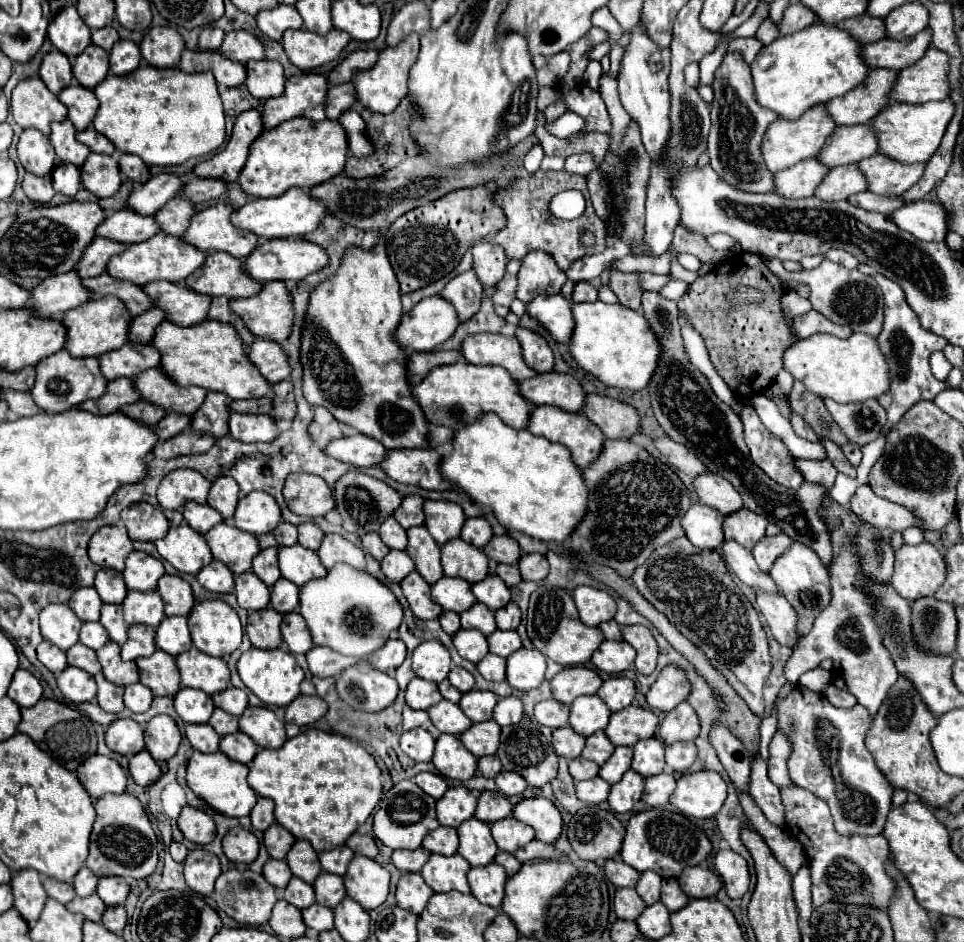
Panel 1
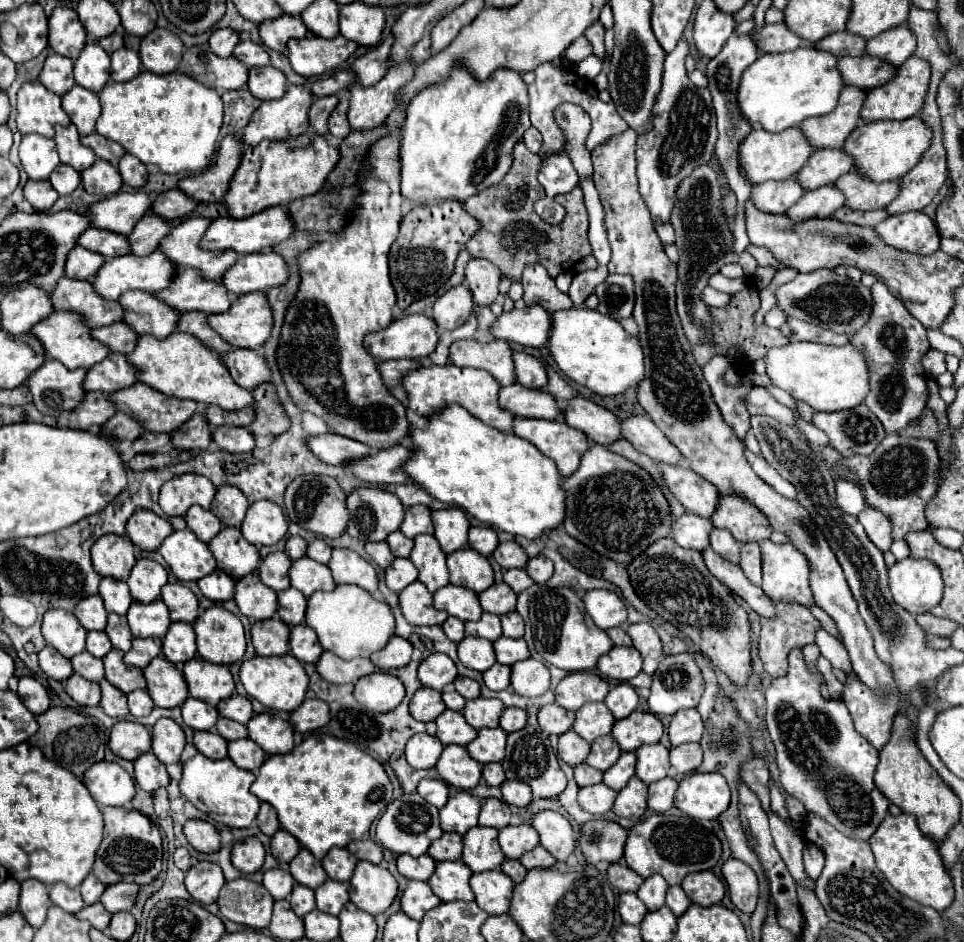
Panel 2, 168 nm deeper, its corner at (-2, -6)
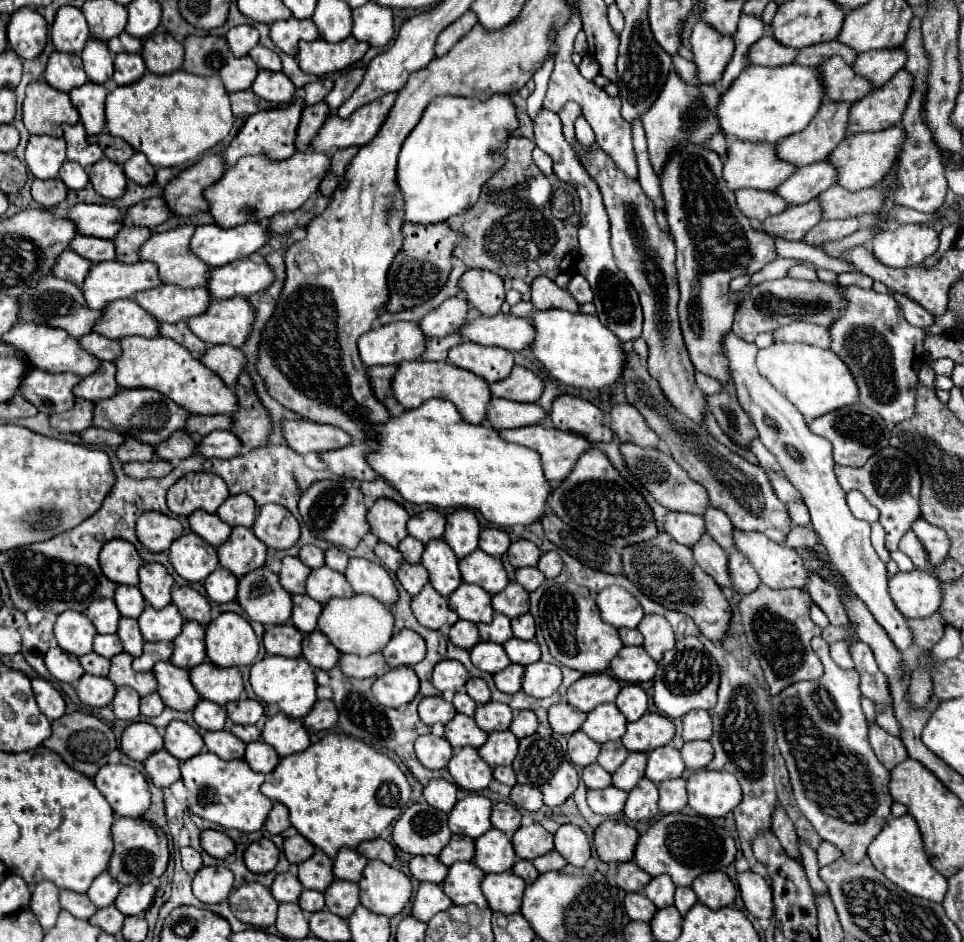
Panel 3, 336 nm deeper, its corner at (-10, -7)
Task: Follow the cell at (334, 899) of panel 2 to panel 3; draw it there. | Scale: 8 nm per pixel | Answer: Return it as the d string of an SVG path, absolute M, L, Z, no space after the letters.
M336 879L324 891L325 905L338 917L350 917L354 907L358 905L358 885L352 881Z

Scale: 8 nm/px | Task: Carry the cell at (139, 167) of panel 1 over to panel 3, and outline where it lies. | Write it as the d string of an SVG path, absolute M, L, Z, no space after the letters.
M134 153L134 157L130 157L130 161L124 163L124 173L130 181L134 181L138 185L148 185L154 179L156 169L148 163L146 155Z

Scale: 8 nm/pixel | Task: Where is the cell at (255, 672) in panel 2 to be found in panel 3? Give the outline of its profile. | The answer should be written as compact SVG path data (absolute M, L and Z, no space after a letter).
M266 655L262 661L256 661L250 669L250 685L256 697L268 705L276 705L282 713L290 717L304 717L316 703L316 681L310 663L304 657L276 657Z

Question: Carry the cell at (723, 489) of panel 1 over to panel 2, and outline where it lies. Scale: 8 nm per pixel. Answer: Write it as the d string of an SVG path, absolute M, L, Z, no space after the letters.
M658 464L662 478L668 486L668 490L674 494L674 498L692 514L698 514L702 518L710 518L716 502L718 502L718 488L692 472L684 466L670 466L670 464Z

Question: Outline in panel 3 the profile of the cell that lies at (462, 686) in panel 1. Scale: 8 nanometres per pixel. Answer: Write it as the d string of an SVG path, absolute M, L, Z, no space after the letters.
M472 677L472 679L468 679L468 683L466 683L466 693L476 701L476 703L486 703L486 701L490 701L490 689L488 689L488 685L482 681L482 679L476 679L476 677Z

